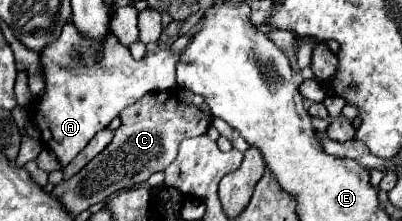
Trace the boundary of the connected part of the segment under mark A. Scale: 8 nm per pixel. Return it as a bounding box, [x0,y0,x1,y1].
[32,23,182,167]

